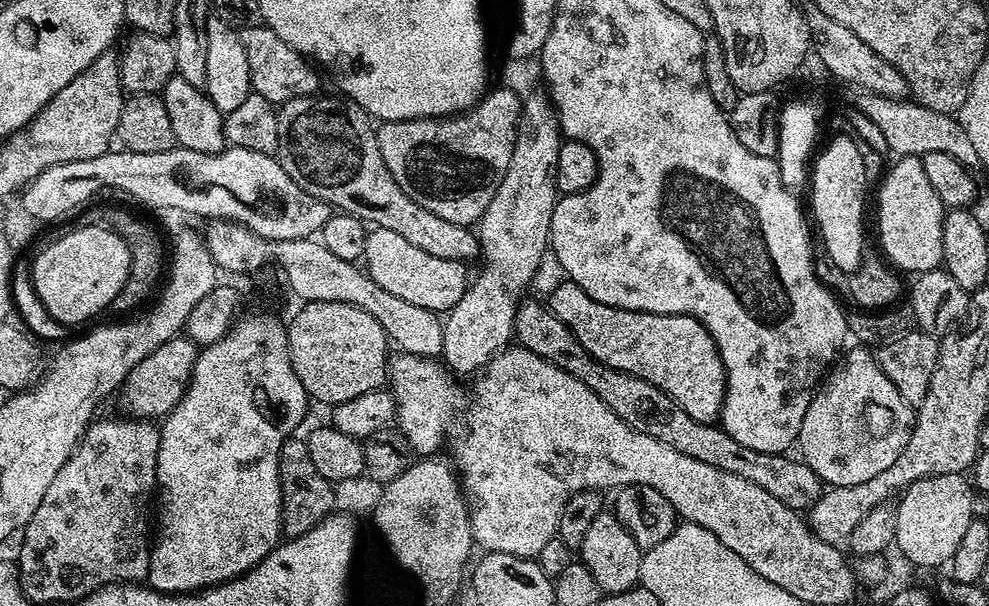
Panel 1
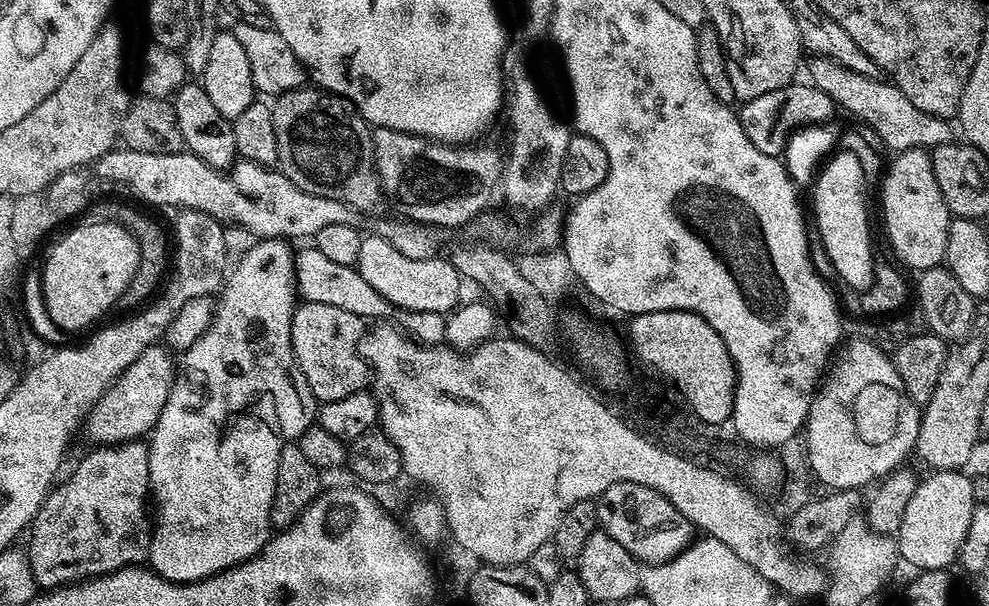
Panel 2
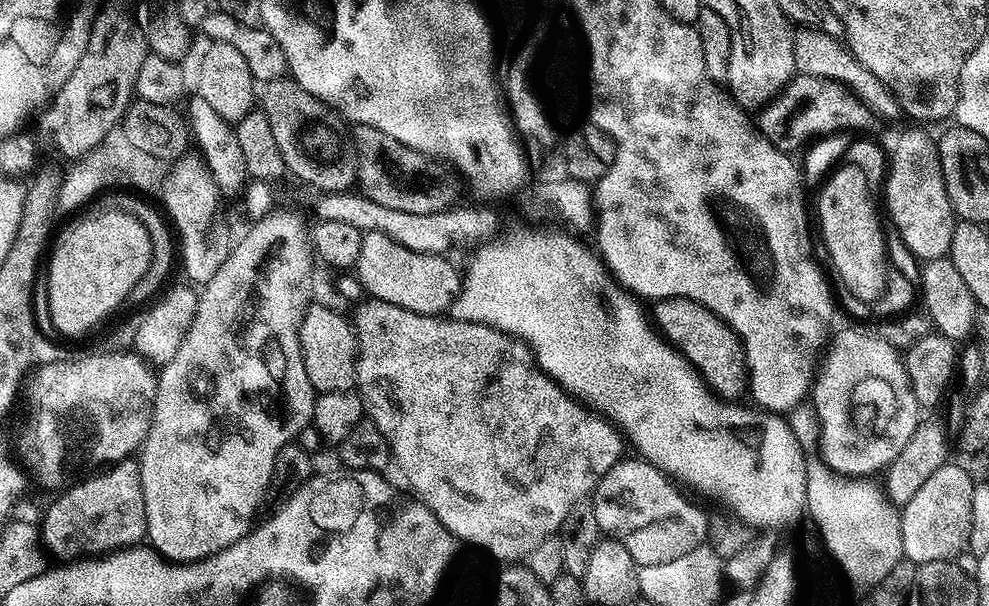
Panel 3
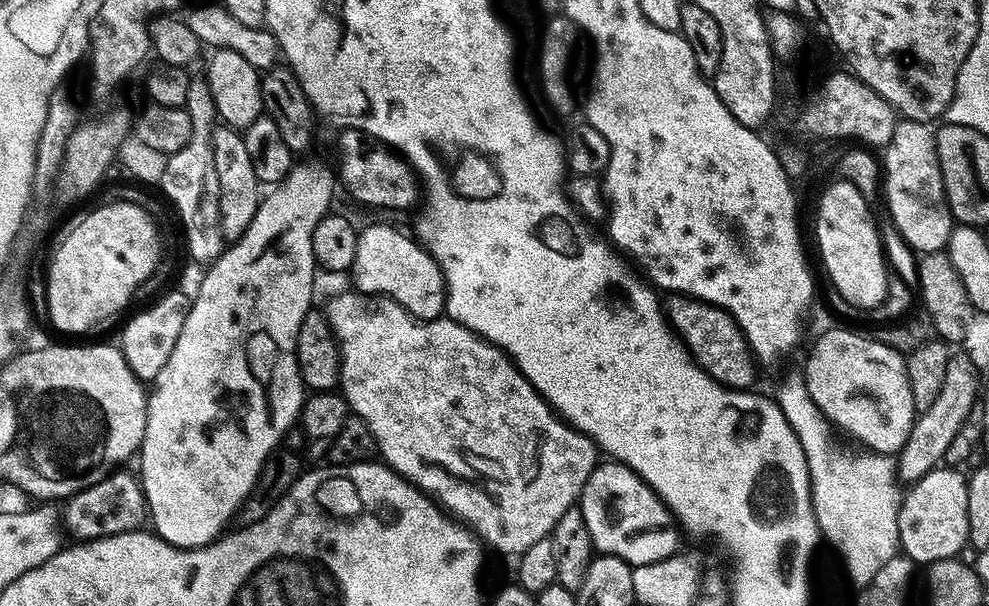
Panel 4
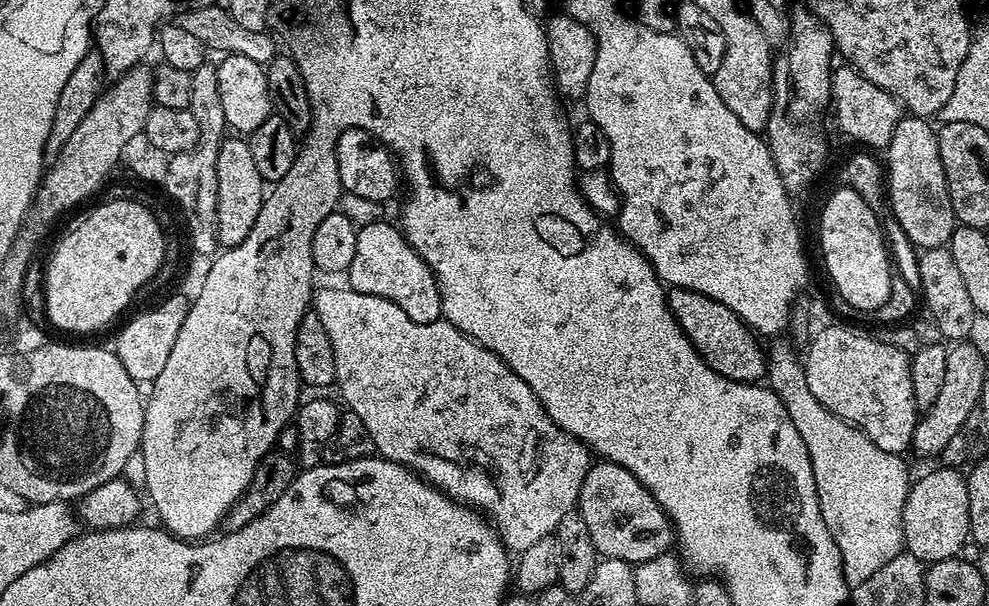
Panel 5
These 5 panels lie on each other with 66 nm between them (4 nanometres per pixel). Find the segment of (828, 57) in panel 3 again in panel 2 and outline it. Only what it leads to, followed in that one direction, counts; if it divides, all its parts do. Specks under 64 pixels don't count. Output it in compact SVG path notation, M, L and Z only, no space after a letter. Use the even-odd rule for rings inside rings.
M815 57L812 68L812 83L816 88L831 95L833 103L848 110L870 126L877 136L891 149L904 151L912 148L931 150L940 144L947 144L952 139L951 124L945 117L928 115L914 106L895 84L884 78L858 74L849 67L842 66L836 60Z

